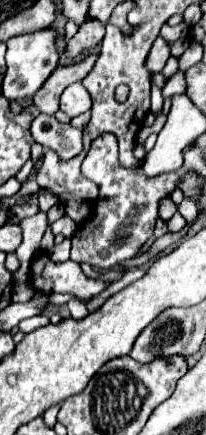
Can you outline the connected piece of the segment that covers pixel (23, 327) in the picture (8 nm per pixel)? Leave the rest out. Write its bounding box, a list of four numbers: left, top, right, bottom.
[17,314,49,334]

